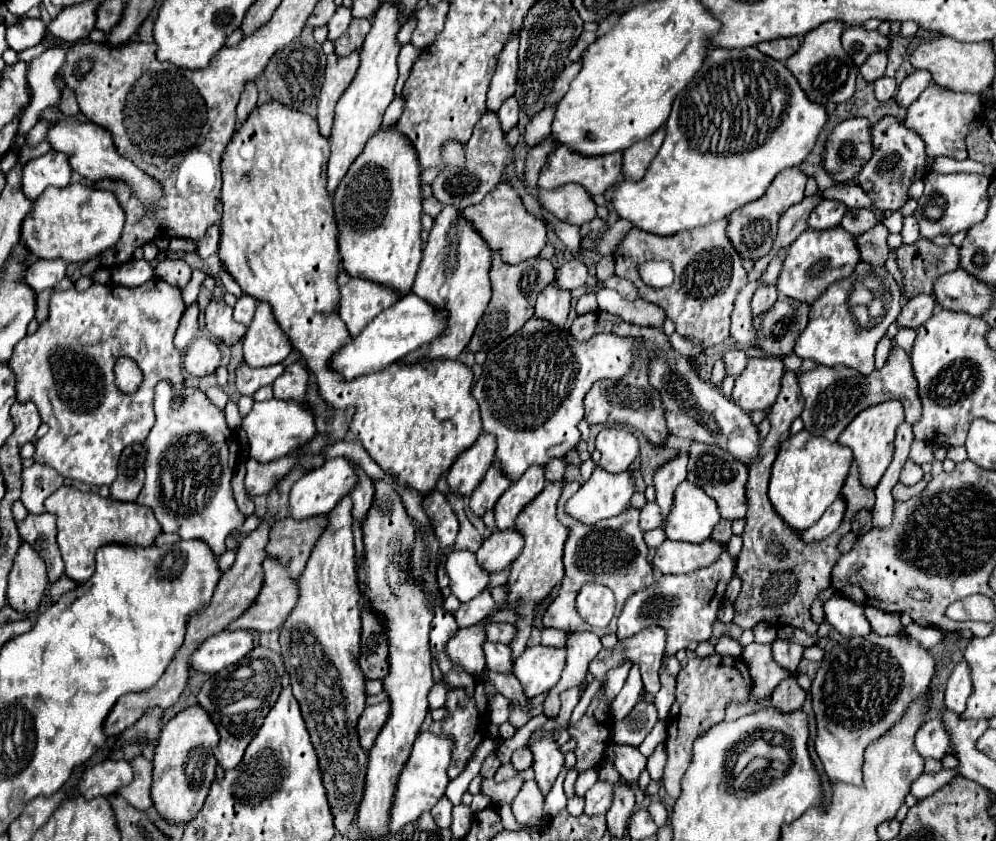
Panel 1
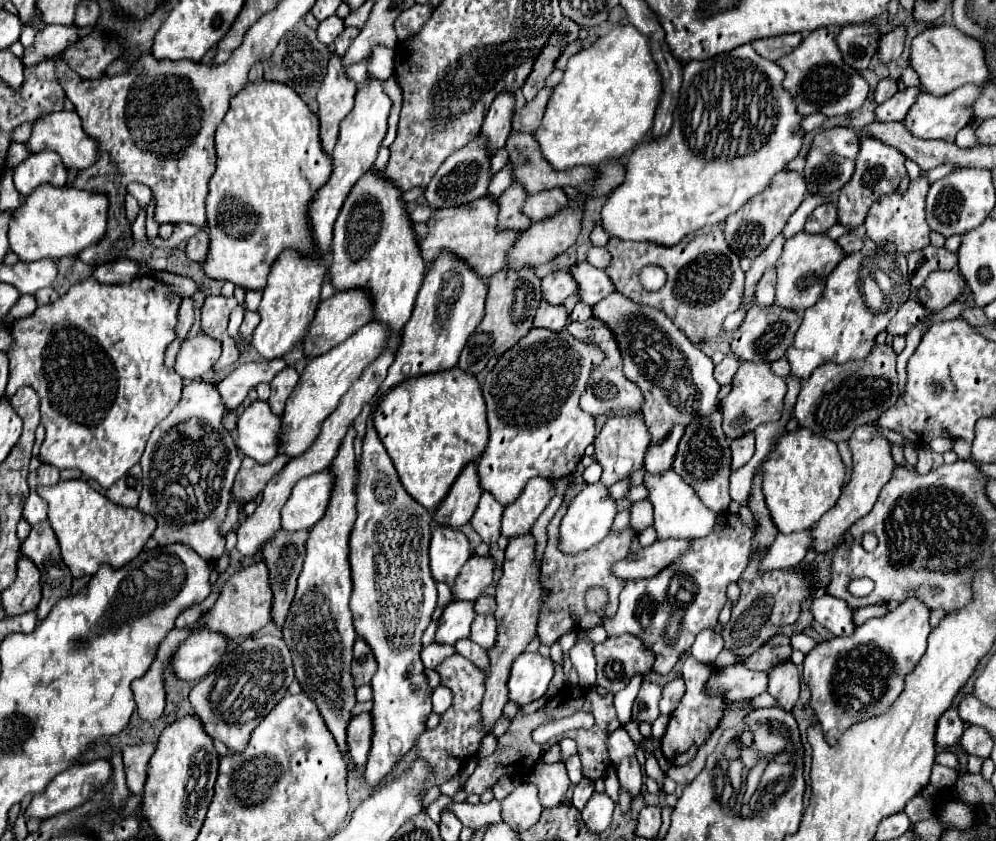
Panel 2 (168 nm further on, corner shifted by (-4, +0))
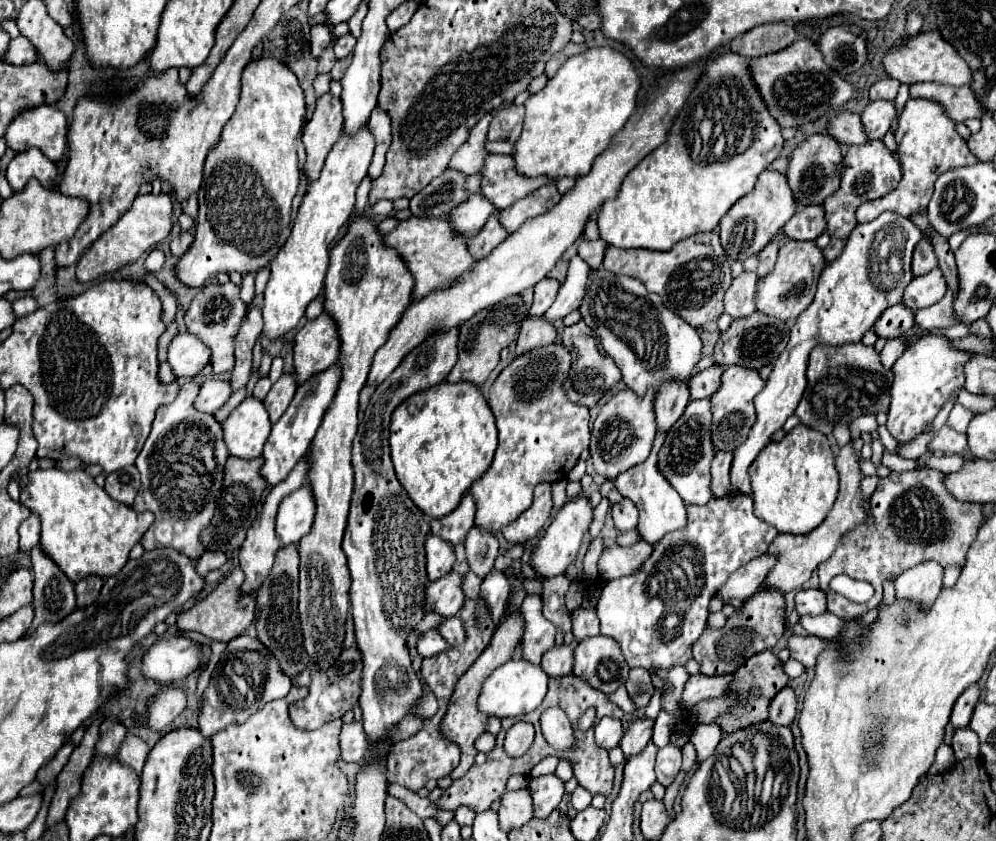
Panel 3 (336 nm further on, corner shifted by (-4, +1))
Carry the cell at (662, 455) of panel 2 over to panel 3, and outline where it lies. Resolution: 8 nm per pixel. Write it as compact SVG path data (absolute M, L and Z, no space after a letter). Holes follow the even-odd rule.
M669 379L669 381L661 383L657 397L655 397L655 413L657 413L659 429L667 431L683 415L683 409L689 403L687 393L689 393L689 389L687 389L685 381Z

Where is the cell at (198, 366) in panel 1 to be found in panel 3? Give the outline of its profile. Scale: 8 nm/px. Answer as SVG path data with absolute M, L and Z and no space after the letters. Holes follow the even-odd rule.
M179 333L169 345L167 361L175 377L195 377L209 363L209 357L211 349L207 349L199 337L191 333Z

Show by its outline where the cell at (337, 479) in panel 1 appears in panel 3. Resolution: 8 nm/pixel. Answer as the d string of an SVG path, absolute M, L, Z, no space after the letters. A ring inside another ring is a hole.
M303 485L281 501L281 509L277 513L277 537L283 545L299 543L299 539L311 529L313 517L315 501L311 497L311 489Z

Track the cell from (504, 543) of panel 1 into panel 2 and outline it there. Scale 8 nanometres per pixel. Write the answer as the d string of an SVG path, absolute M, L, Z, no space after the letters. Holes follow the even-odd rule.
M471 556L459 574L457 586L451 588L453 600L475 600L493 582L497 568L495 556Z

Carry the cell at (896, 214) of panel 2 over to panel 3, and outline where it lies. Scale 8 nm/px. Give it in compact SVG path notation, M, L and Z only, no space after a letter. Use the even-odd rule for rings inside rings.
M909 99L907 101L905 111L899 117L899 125L895 131L895 143L897 143L897 155L899 155L903 179L885 197L863 203L857 209L859 223L871 221L877 215L881 215L883 211L895 211L903 217L909 217L917 209L927 209L927 203L933 193L933 183L937 181L937 177L941 173L945 173L951 167L977 163L977 159L971 157L971 151L967 149L965 139L961 139L957 135L955 123L945 115L945 111L939 105L935 105L935 101L927 101L927 99Z

